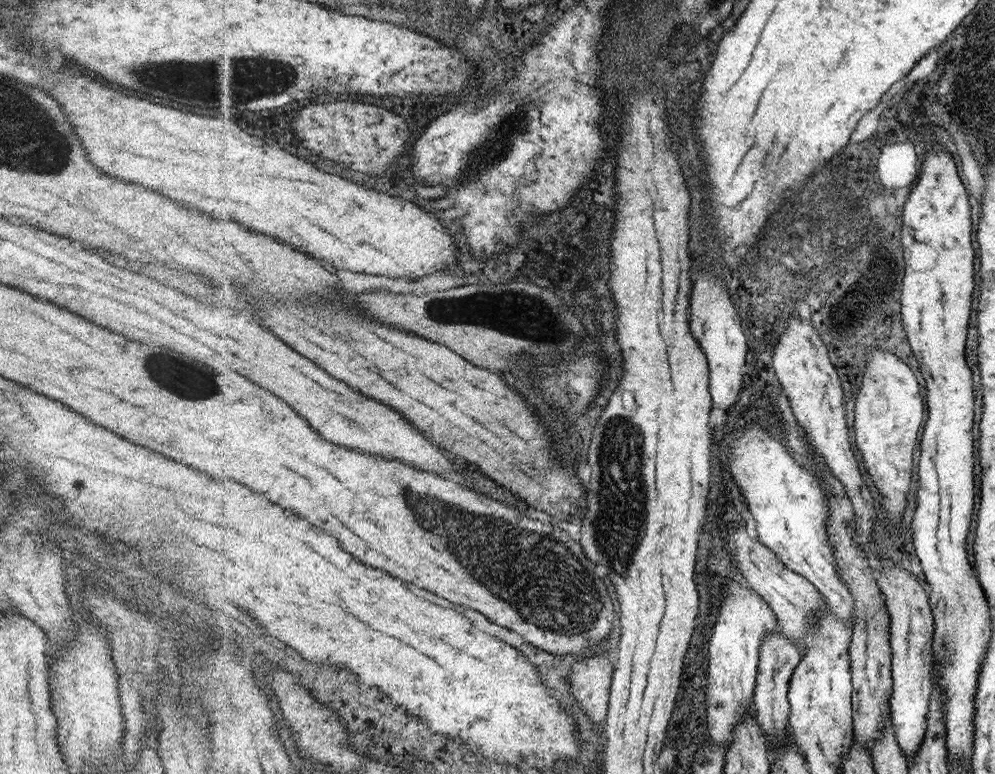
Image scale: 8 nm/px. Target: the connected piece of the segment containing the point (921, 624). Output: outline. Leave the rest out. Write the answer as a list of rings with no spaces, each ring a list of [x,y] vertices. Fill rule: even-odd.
[[[884,559],[884,566],[878,570],[876,580],[884,591],[888,610],[892,615],[892,628],[890,639],[892,641],[892,678],[894,679],[894,692],[891,694],[891,723],[898,746],[904,751],[905,757],[912,758],[916,751],[923,745],[924,737],[927,736],[927,714],[930,712],[931,690],[933,684],[934,649],[935,649],[935,619],[931,610],[931,597],[919,585],[918,581],[910,577],[910,573],[900,567],[897,561]]]

